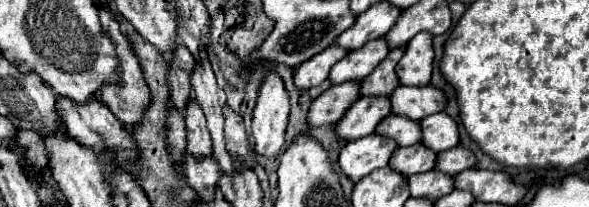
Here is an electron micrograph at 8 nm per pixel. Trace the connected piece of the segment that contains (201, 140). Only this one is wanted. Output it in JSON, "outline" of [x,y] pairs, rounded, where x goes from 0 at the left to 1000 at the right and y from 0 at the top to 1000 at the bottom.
{"outline":[[[329,469],[319,478],[312,527],[316,575],[316,720],[329,749],[360,749],[360,671],[350,614],[350,565]]]}

